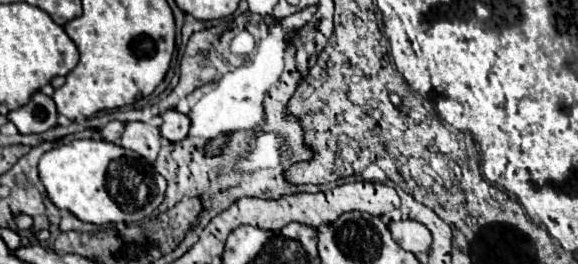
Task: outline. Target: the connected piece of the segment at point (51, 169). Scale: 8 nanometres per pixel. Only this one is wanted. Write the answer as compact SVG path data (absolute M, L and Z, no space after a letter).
M78 139L46 151L40 157L38 171L50 201L58 209L68 209L78 219L94 225L140 221L164 201L166 193L166 179L144 157L98 139Z

